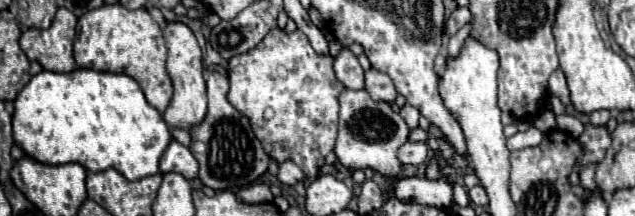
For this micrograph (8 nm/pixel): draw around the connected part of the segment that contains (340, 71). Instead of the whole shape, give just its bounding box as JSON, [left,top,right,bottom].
[333,49,365,89]

